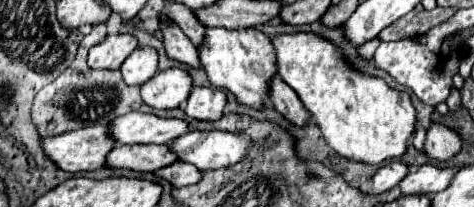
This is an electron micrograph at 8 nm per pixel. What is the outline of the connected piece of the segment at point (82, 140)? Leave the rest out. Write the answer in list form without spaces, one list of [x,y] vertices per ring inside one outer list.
[[[89,126],[89,128],[65,132],[61,136],[43,138],[43,150],[53,158],[53,162],[57,162],[57,166],[61,170],[71,172],[71,174],[103,168],[107,162],[107,154],[109,154],[109,150],[113,150],[115,144],[117,142],[111,134],[111,126]]]

